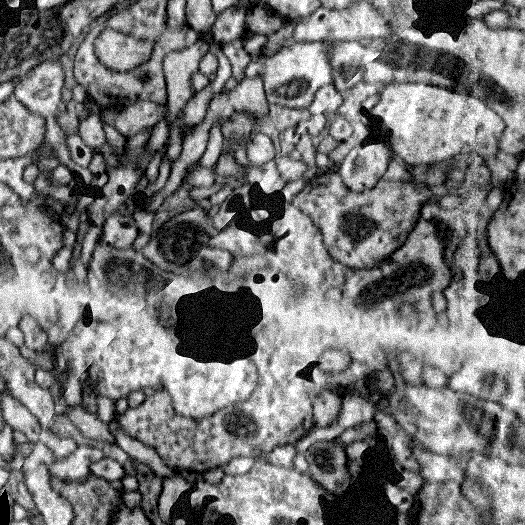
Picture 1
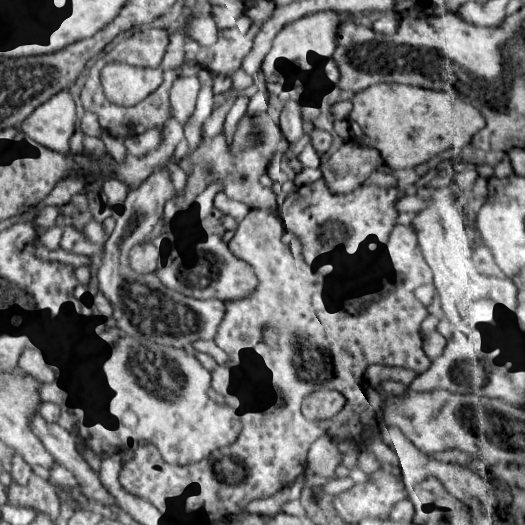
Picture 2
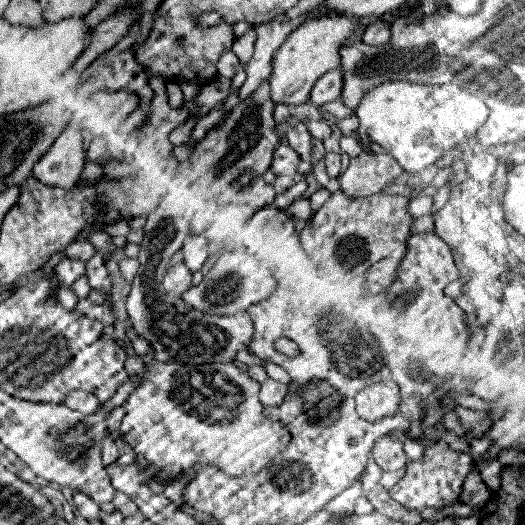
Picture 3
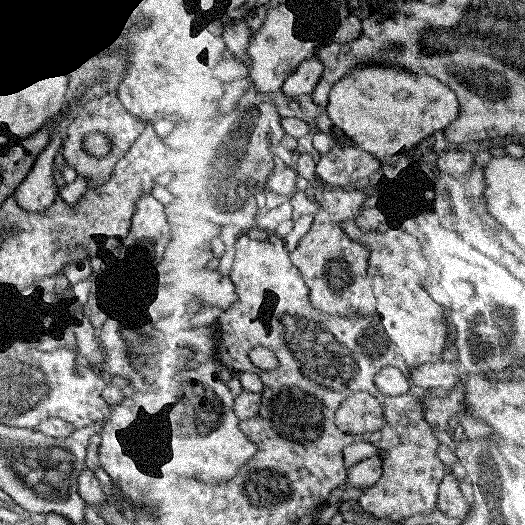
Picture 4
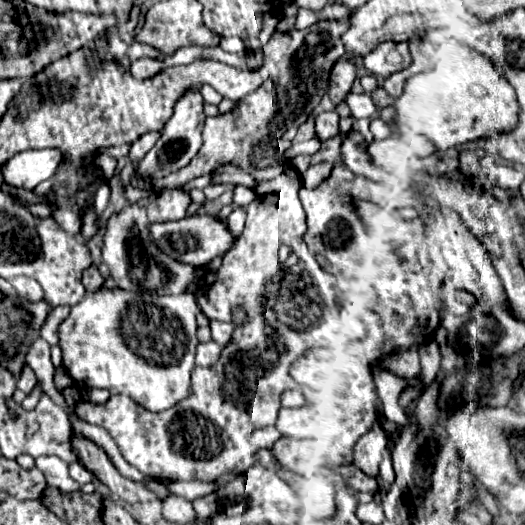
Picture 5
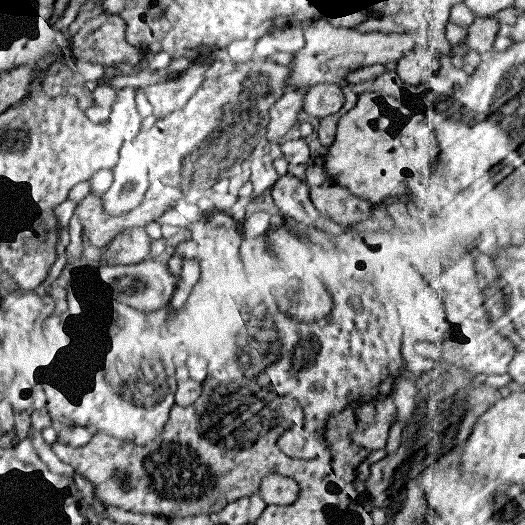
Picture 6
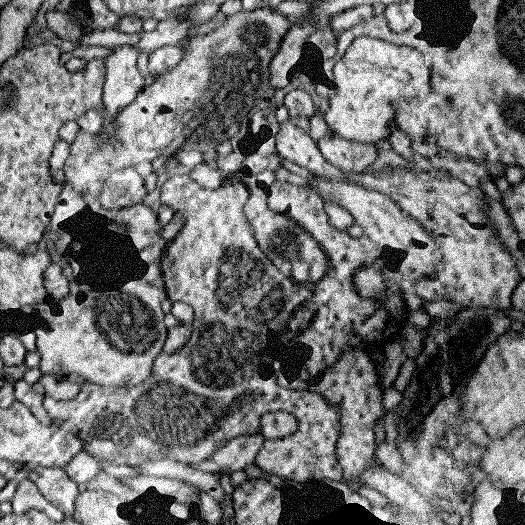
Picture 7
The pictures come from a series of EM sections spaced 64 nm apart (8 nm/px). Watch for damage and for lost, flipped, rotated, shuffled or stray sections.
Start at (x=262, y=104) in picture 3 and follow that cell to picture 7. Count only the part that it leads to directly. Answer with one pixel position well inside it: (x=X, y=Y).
(x=199, y=102)

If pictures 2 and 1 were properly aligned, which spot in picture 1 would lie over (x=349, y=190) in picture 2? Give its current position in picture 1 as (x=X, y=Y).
(x=366, y=184)

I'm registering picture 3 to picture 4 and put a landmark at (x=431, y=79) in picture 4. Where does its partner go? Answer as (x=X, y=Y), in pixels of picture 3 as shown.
(x=460, y=84)

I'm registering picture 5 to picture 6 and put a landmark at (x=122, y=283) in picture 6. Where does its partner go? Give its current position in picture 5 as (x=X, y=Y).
(x=164, y=238)

